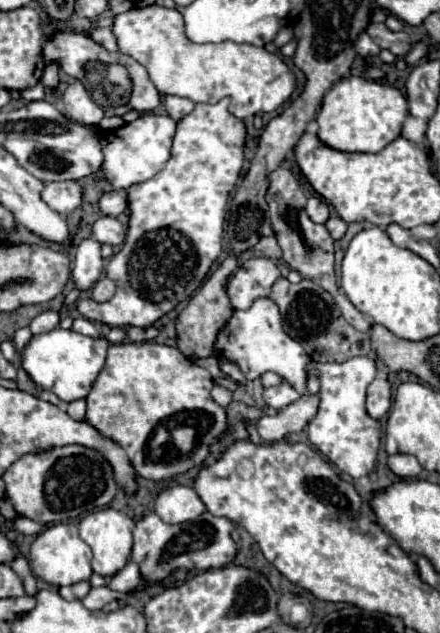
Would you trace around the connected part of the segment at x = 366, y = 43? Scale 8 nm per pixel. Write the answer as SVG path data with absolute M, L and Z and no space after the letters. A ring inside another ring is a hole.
M360 33L358 41L356 41L356 51L362 57L376 57L380 53L380 47L370 39L368 33Z

